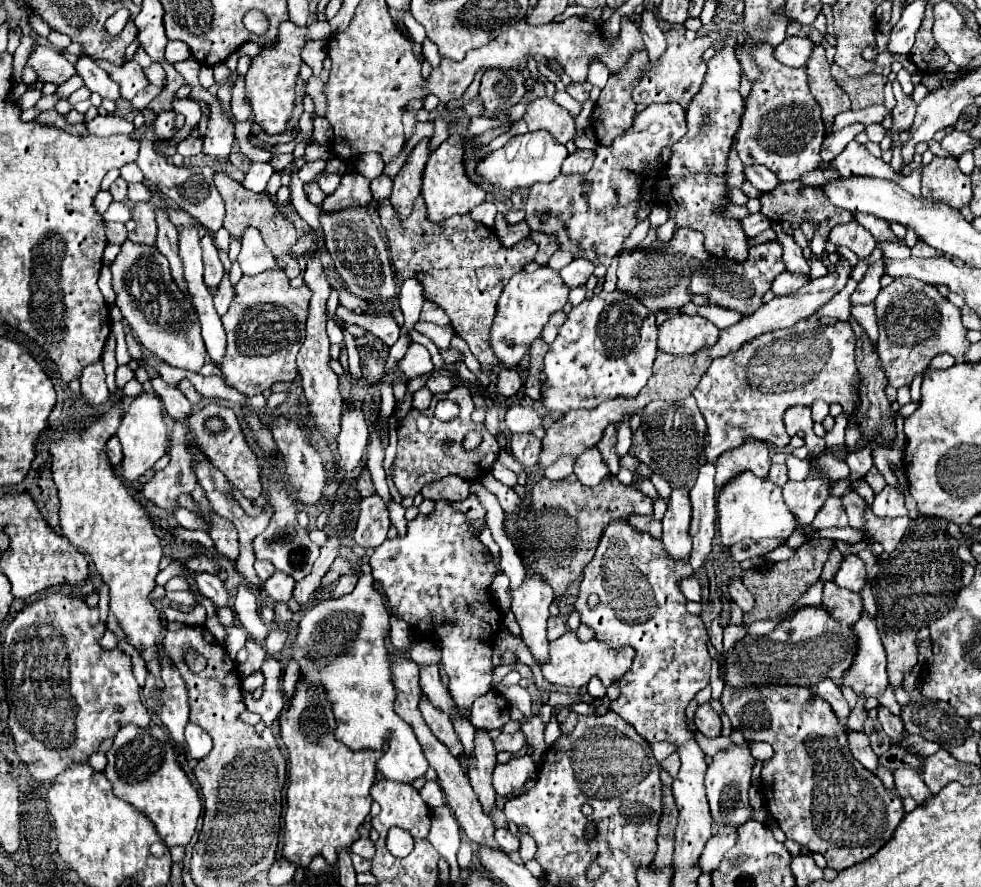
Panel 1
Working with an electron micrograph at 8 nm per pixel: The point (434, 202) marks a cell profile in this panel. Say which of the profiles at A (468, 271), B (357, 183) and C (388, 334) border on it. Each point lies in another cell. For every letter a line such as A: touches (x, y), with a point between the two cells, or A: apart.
A: touches (440, 222)
B: apart
C: apart

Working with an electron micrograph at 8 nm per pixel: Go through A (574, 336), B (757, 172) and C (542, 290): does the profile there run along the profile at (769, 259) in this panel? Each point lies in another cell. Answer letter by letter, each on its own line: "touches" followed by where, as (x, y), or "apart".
A: touches (636, 299)
B: apart
C: apart

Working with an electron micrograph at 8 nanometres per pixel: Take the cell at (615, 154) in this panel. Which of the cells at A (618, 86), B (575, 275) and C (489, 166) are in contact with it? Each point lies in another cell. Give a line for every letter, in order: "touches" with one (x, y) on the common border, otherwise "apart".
A: touches (620, 134)
B: touches (585, 260)
C: touches (544, 181)

